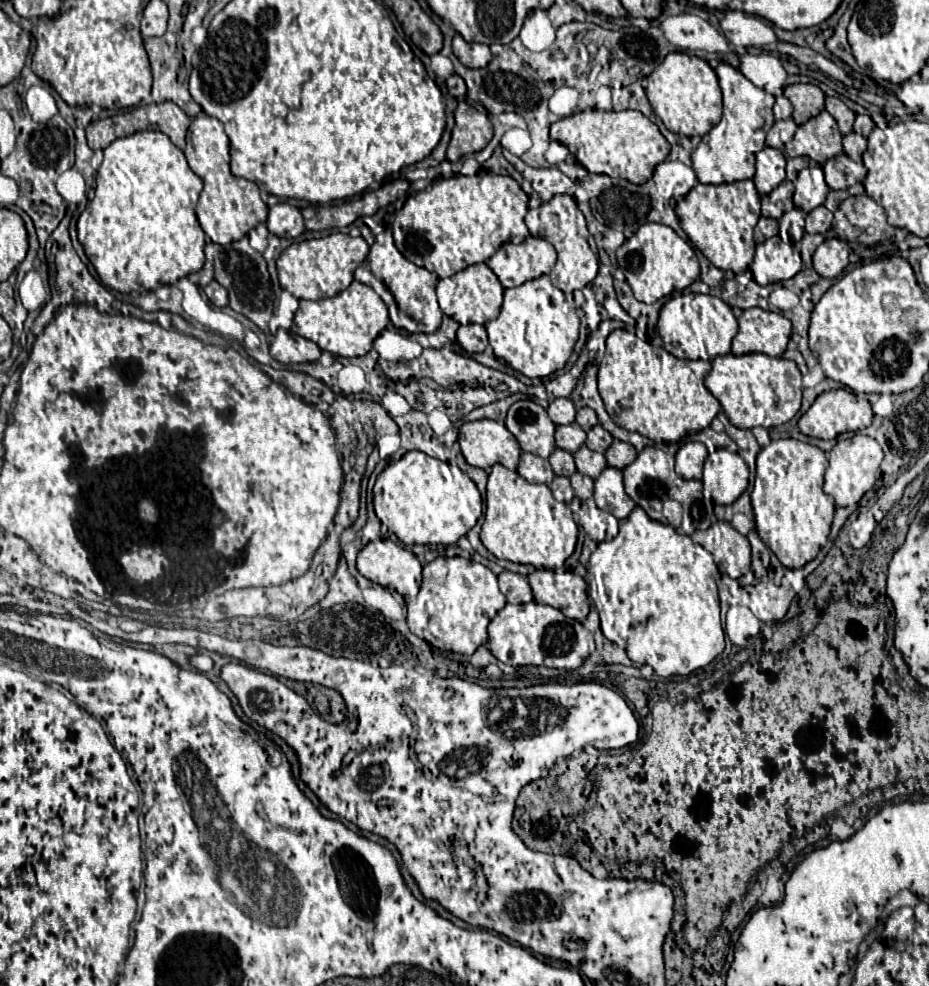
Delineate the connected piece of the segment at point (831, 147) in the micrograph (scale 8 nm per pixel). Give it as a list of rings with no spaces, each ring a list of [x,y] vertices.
[[[824,110],[810,118],[806,124],[798,126],[794,138],[785,145],[784,156],[794,158],[805,156],[818,164],[836,158],[842,152],[842,134],[838,132],[836,120]]]

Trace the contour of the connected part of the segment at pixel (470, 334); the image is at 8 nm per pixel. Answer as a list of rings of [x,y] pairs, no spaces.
[[[482,324],[460,326],[456,332],[456,340],[468,354],[484,352],[488,348],[488,336],[486,336],[486,330]]]

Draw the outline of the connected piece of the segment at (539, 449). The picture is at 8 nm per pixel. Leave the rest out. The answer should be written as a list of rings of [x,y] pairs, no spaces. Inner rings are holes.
[[[518,400],[510,406],[506,428],[516,436],[522,452],[548,458],[554,450],[554,430],[548,412],[532,400]]]

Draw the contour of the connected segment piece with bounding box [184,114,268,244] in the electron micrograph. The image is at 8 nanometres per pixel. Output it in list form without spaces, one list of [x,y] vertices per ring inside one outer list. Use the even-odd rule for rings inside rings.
[[[196,116],[188,128],[186,138],[186,160],[196,176],[202,178],[204,188],[200,192],[200,200],[196,206],[196,216],[202,230],[216,244],[230,244],[232,240],[240,240],[252,228],[268,218],[268,206],[260,198],[260,190],[254,182],[244,178],[236,178],[230,172],[230,140],[222,128],[222,122],[212,116]]]

